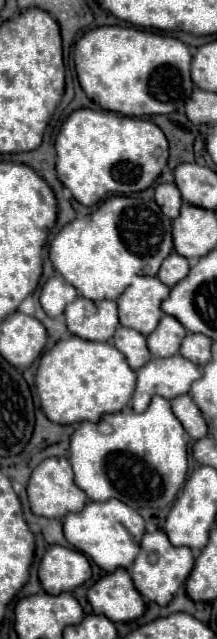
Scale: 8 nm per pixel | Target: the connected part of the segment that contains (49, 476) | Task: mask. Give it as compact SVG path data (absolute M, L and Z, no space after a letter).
M67 458L43 460L29 478L27 496L31 512L45 518L63 518L67 512L79 512L87 502L85 492L73 482Z

